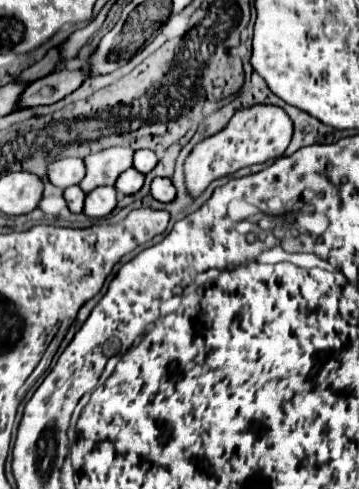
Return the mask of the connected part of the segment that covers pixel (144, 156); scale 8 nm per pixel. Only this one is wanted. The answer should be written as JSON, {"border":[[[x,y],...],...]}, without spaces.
{"border":[[[136,150],[134,152],[134,168],[142,174],[150,172],[156,166],[156,162],[158,162],[158,158],[152,150]]]}

